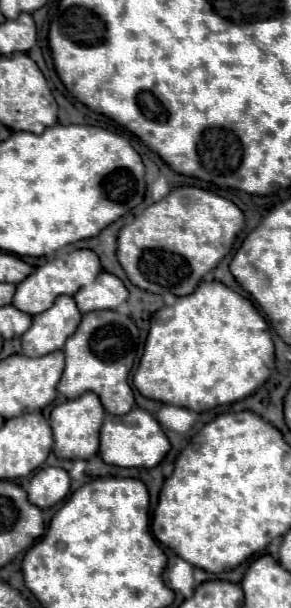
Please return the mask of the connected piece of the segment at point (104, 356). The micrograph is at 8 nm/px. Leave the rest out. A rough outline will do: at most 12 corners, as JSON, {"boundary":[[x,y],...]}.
{"boundary":[[119,311],[85,313],[65,343],[57,389],[95,391],[129,413],[139,327]]}

